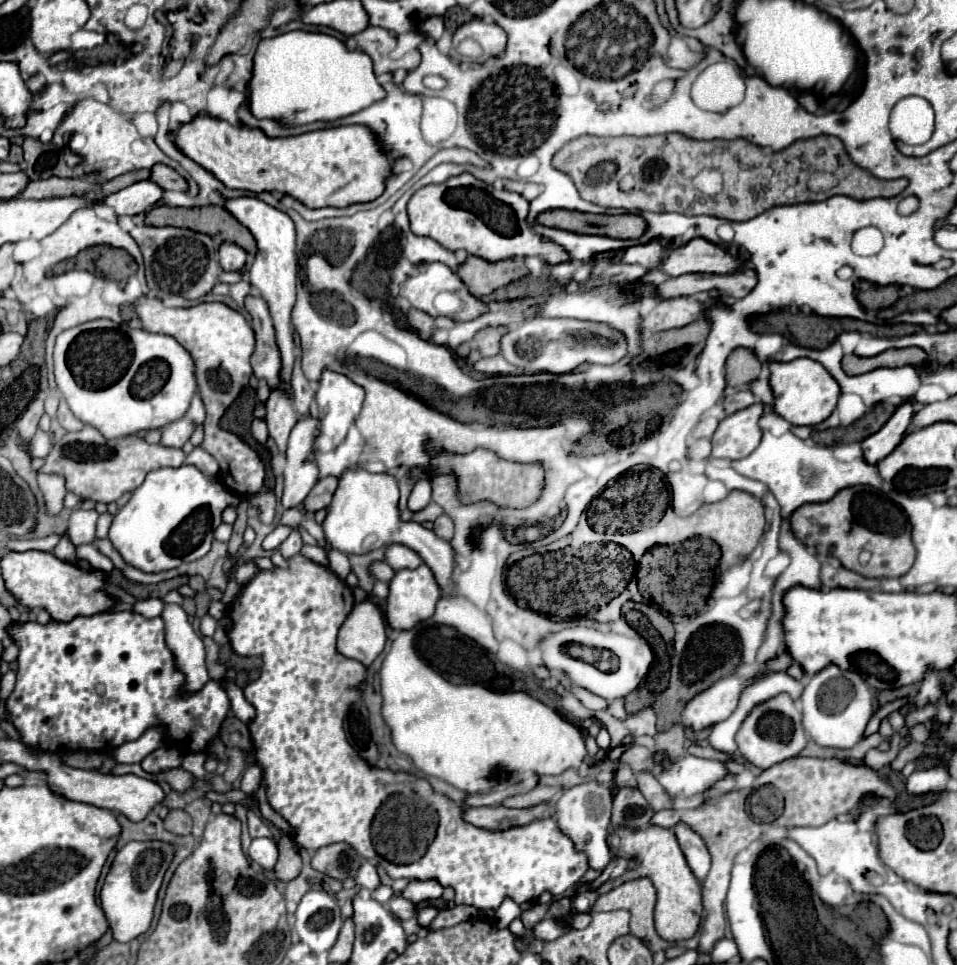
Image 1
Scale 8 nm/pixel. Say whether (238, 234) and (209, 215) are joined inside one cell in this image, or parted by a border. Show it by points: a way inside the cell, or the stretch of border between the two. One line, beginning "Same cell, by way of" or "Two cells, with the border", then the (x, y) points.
Same cell, by way of (223, 226)

